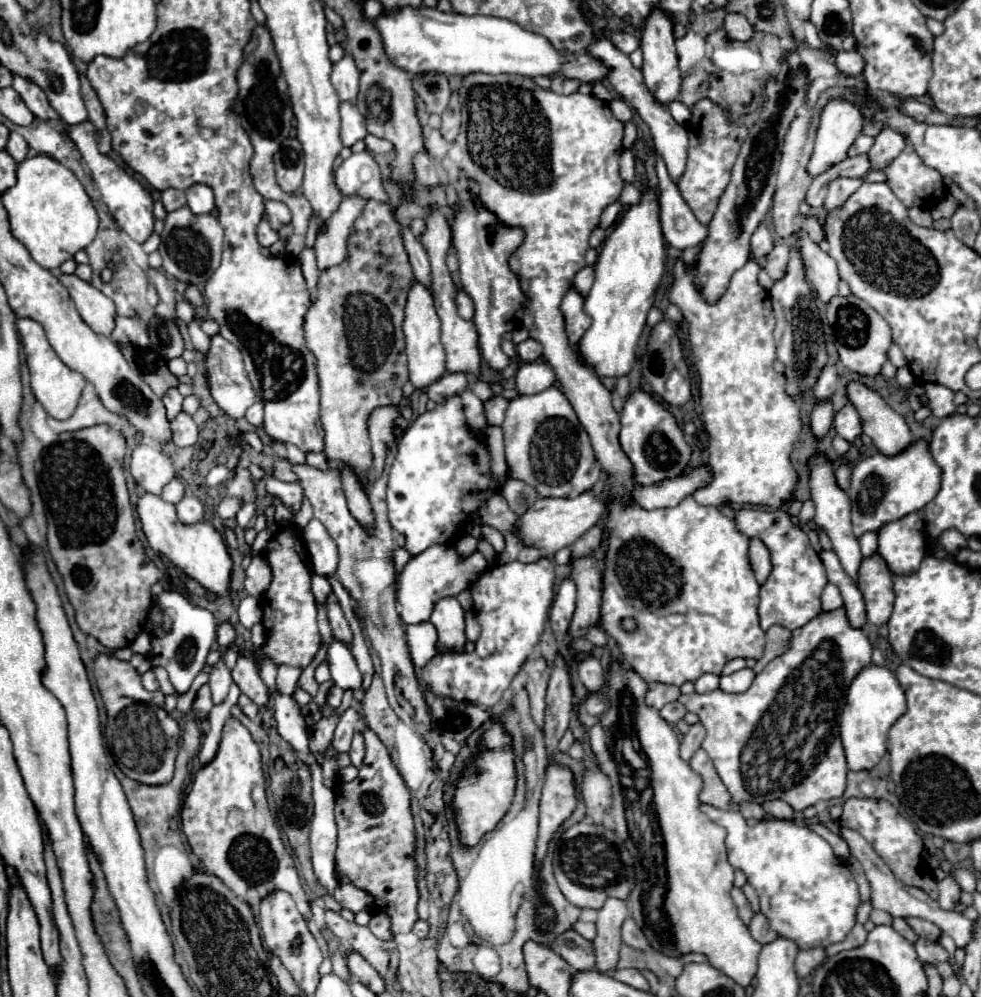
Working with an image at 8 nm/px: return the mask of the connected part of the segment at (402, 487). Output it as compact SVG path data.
M450 397L446 403L436 405L434 411L426 411L416 421L410 423L410 427L404 431L398 453L392 463L390 475L388 475L388 517L392 527L406 535L406 549L414 555L422 553L424 549L444 543L450 545L458 539L456 531L460 525L470 521L470 515L478 509L478 505L494 495L498 489L498 483L490 477L490 451L488 445L482 443L482 439L476 439L464 419L464 409L460 403L460 397Z

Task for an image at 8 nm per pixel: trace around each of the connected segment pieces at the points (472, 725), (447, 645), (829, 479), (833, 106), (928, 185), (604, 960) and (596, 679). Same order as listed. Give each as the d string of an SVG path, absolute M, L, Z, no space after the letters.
M424 691L424 699L430 713L430 727L440 735L452 733L460 745L464 745L464 741L492 717L490 709L470 701L454 701L452 697L442 697L430 691Z
M444 597L434 605L430 623L438 631L440 653L462 653L466 645L464 635L464 609L456 597Z
M818 455L810 461L810 489L812 489L812 501L816 505L816 515L814 515L814 523L826 531L826 535L830 537L832 541L832 549L834 553L838 555L844 571L856 579L858 577L858 567L860 567L860 561L862 561L862 553L860 553L860 545L858 545L858 539L854 537L852 533L852 521L850 521L850 499L848 495L836 485L836 479L834 479L834 467L832 463L824 457L824 455Z
M832 99L820 117L814 153L806 167L810 177L816 177L830 169L832 165L846 159L846 153L854 139L860 135L864 117L852 101Z
M906 145L884 173L888 175L888 187L906 207L918 205L922 209L932 209L946 195L942 175L926 167L912 145Z
M608 899L604 907L598 911L598 921L596 921L598 935L594 939L594 949L596 949L596 969L600 973L616 969L622 945L620 927L626 917L628 917L626 901L620 899Z
M588 655L578 663L578 679L584 683L588 691L602 691L606 687L602 665L594 655Z

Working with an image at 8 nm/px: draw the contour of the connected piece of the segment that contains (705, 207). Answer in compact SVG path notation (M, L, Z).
M702 99L692 107L692 119L686 123L686 131L690 135L688 165L686 165L684 175L676 181L676 187L682 199L686 201L686 205L692 209L692 213L702 225L710 223L716 211L718 199L730 181L730 171L734 167L742 141L748 135L748 129L744 125L730 123L728 117L730 113L726 113L720 105L708 99Z

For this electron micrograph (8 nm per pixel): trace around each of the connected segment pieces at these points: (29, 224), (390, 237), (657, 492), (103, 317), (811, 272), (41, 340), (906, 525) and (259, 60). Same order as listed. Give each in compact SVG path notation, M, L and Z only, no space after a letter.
M46 155L24 159L16 169L18 183L2 195L12 235L44 269L56 269L74 253L86 249L98 231L96 209L76 175Z
M368 201L364 213L354 223L350 235L350 257L338 267L330 267L320 273L318 279L318 301L310 305L304 319L304 335L308 349L318 359L318 379L320 379L320 419L326 431L324 455L336 461L340 467L340 481L346 495L348 509L352 517L366 529L374 525L374 513L364 491L362 475L368 473L372 465L370 437L368 437L368 415L382 405L402 403L402 387L408 381L408 363L404 351L402 317L406 305L406 293L414 283L414 273L402 245L402 235L398 233L398 223L392 211L382 201Z
M700 467L692 469L684 475L678 475L674 479L666 479L656 485L642 487L638 485L632 493L632 499L644 507L644 509L658 509L658 507L674 507L678 505L686 495L692 495L698 487L706 485L710 481L710 469Z
M62 275L60 281L74 299L76 309L80 317L86 321L86 325L90 325L90 329L94 329L96 333L110 337L110 333L114 331L116 317L114 301L108 299L102 291L98 291L90 283L78 279L76 275Z
M796 231L794 237L798 237L798 247L802 253L806 279L812 283L818 299L822 303L828 303L834 295L838 295L838 267L836 261L824 253L810 237L806 237L806 231Z
M18 319L16 325L18 325L20 341L22 341L24 351L26 351L26 363L28 363L28 369L30 369L30 383L32 383L32 391L34 391L36 399L42 403L42 407L46 409L46 413L50 417L68 419L78 405L80 393L86 385L86 379L60 361L56 351L50 347L40 323L36 323L32 319Z
M918 513L882 525L876 535L878 553L884 557L890 573L910 575L918 571L920 561L926 557L924 521Z
M256 27L254 33L252 33L250 43L244 47L244 61L238 69L238 85L240 85L240 93L238 93L238 101L236 101L236 113L242 117L242 125L248 131L252 147L254 147L254 157L250 161L250 173L254 177L254 187L264 199L282 201L290 207L294 235L288 239L286 251L290 255L298 257L300 251L304 249L304 237L306 237L306 229L308 229L312 209L310 209L310 203L306 201L306 197L296 195L296 193L294 195L286 193L276 183L272 157L274 157L274 151L280 149L280 143L288 137L294 115L292 115L292 107L290 107L290 99L288 99L286 79L280 71L280 63L274 55L272 37L270 37L266 27Z

